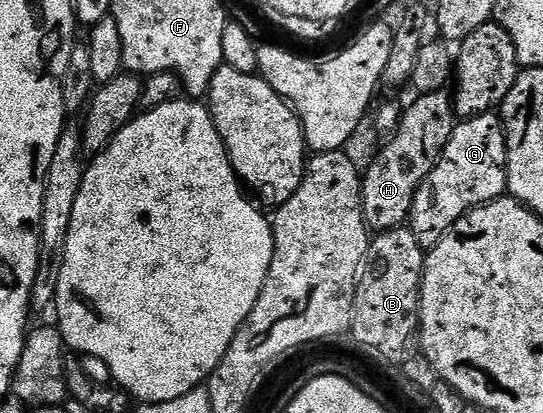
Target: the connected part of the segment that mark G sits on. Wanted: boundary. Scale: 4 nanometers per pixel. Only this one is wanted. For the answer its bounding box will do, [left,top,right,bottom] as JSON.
[409,113,507,251]

